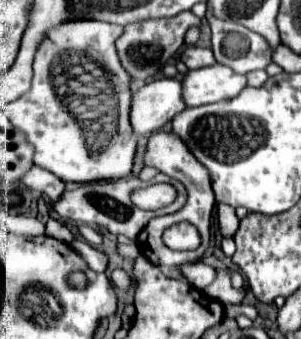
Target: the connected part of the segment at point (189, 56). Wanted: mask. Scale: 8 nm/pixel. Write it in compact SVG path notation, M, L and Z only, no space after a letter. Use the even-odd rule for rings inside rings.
M189 46L189 48L183 52L183 62L187 64L189 70L195 70L195 68L213 66L217 60L215 60L211 48L195 48L195 46Z

